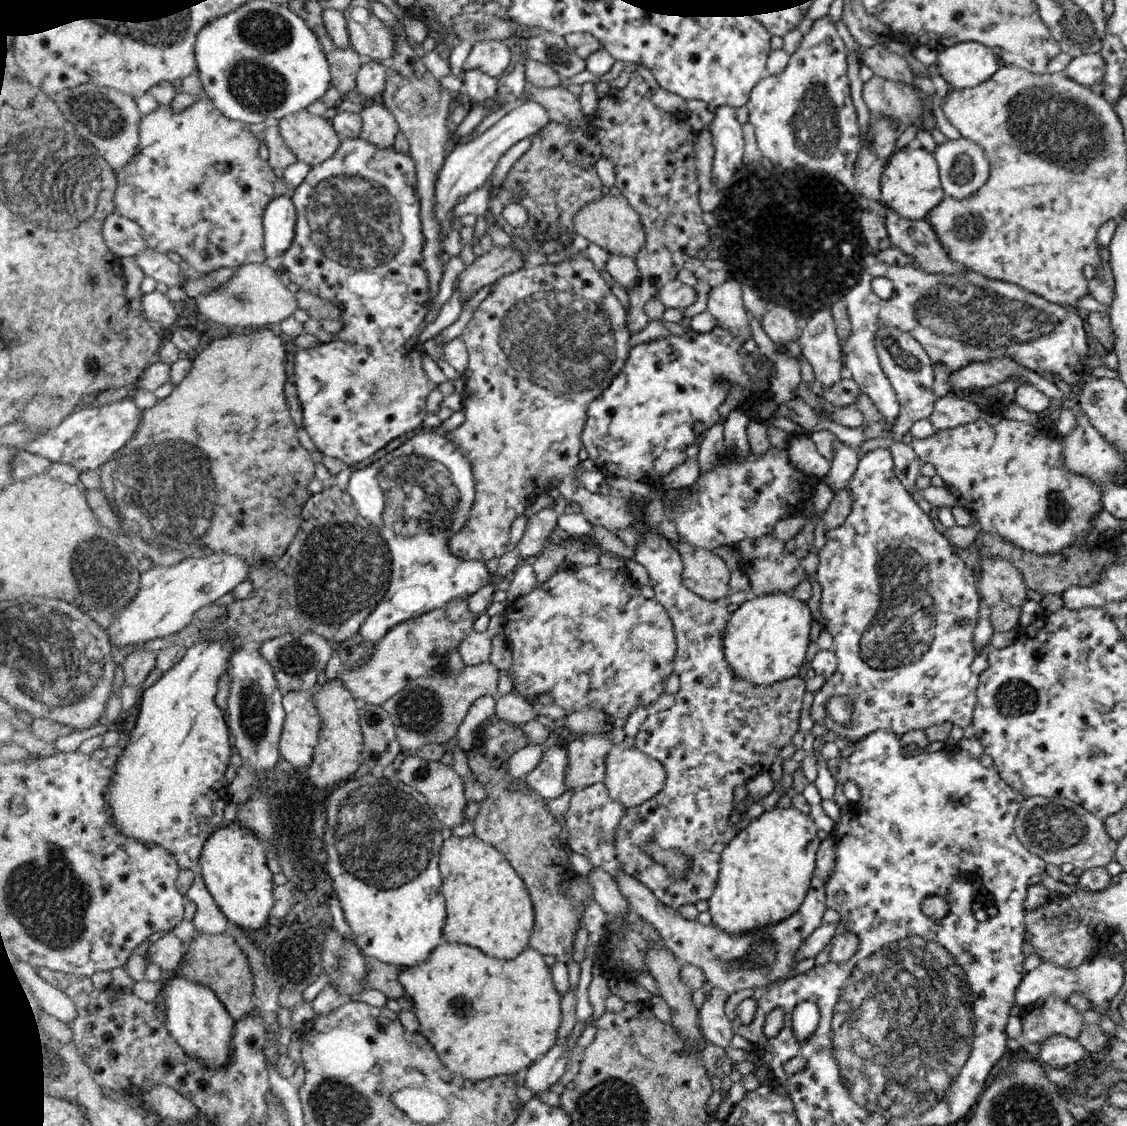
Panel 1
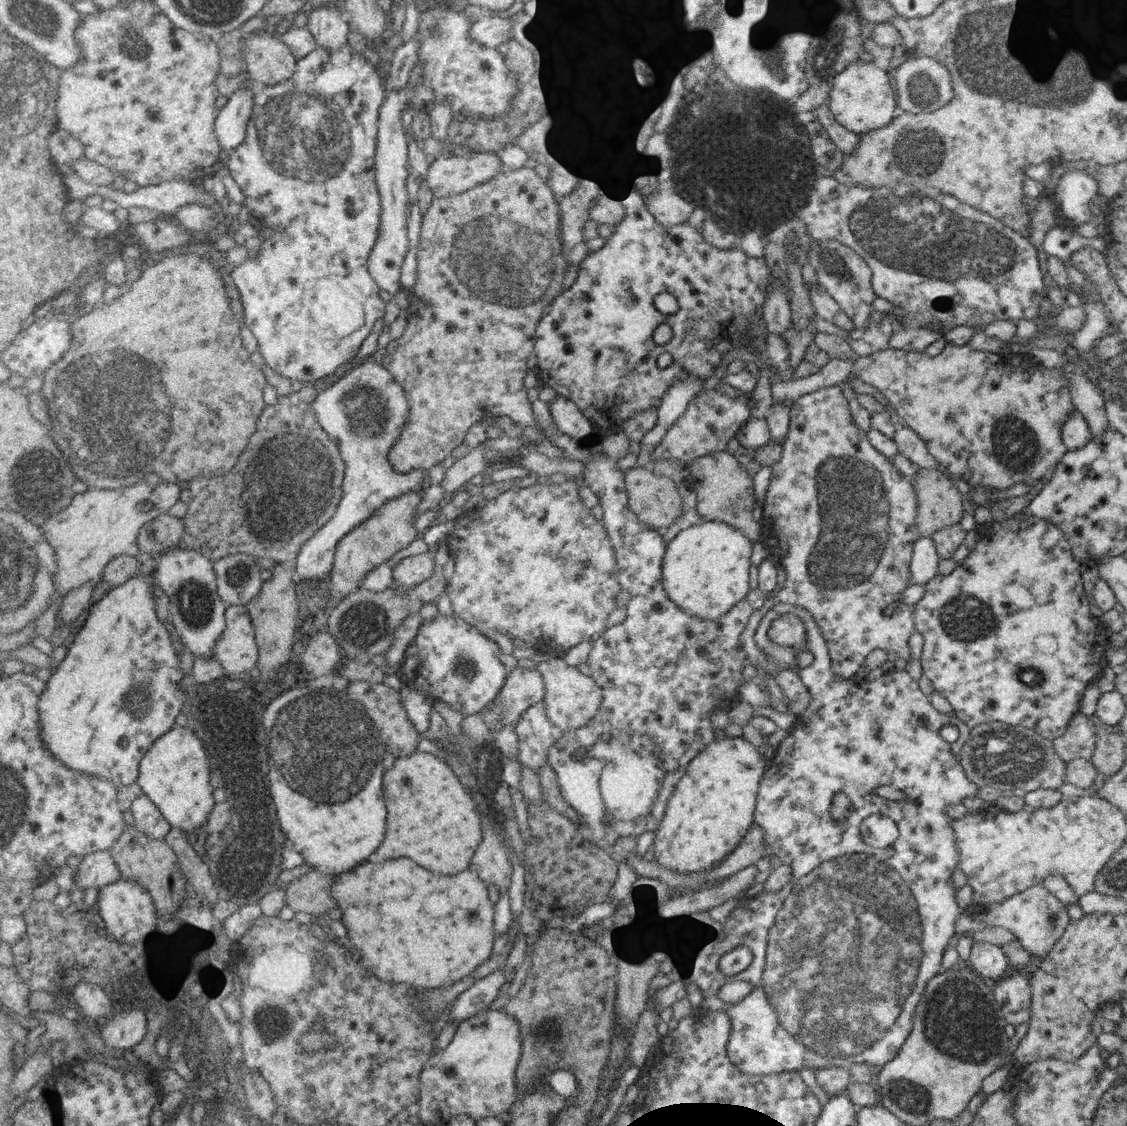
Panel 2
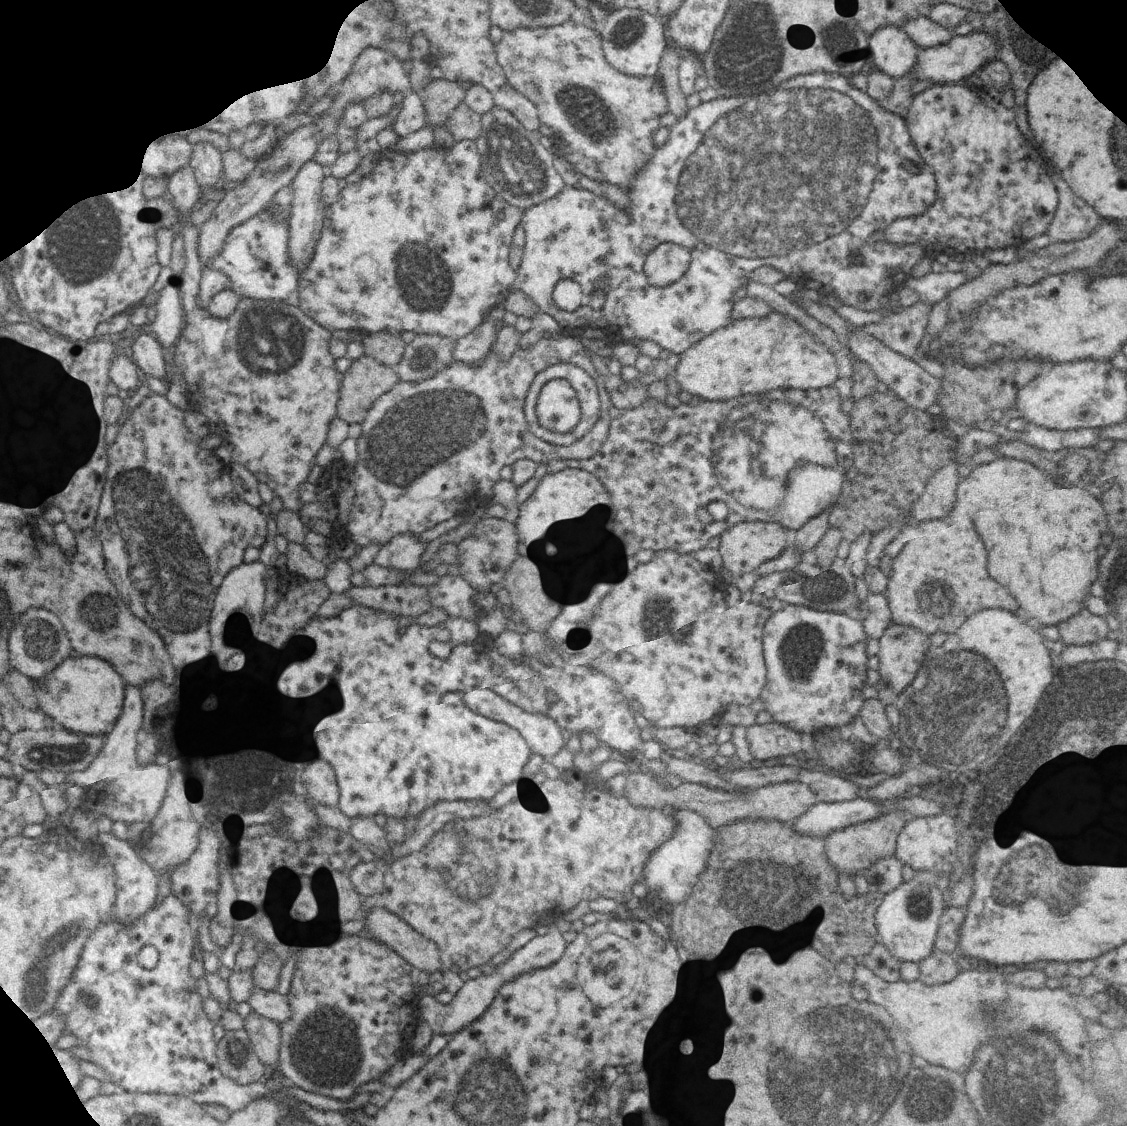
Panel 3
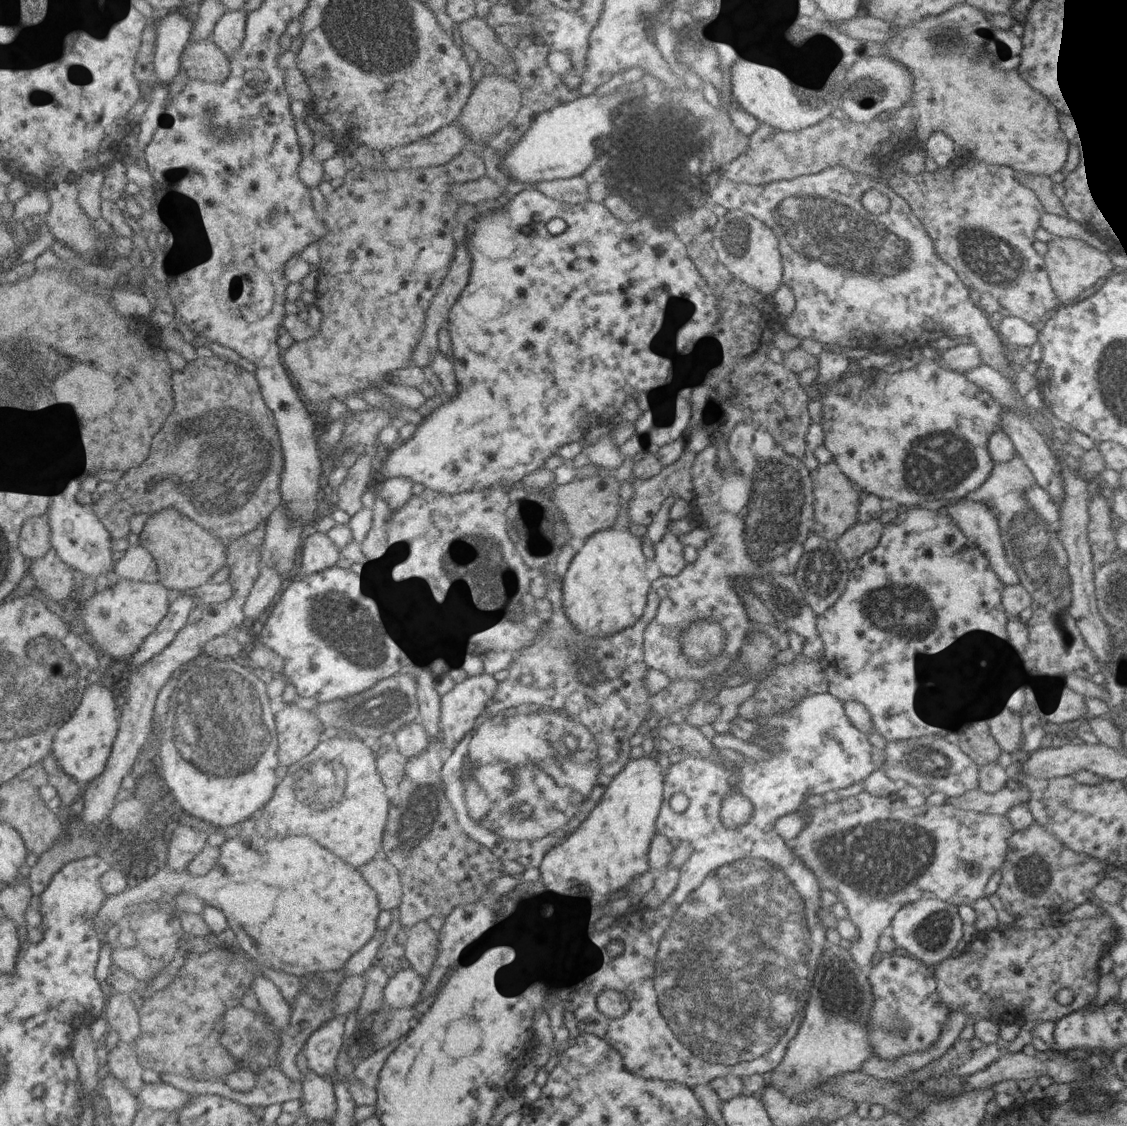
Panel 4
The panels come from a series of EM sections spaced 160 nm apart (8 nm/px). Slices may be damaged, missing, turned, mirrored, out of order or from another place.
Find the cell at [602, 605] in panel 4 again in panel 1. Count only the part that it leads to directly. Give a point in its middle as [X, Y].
[766, 643]

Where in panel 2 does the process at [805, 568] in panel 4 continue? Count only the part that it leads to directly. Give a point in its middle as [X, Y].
[926, 561]

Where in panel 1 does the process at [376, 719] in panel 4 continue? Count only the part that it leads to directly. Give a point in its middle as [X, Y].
[588, 754]

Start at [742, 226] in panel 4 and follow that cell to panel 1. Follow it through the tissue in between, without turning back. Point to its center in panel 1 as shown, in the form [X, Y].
[905, 362]

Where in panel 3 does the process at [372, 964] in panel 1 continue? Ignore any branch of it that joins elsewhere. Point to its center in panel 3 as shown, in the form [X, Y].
[1085, 626]

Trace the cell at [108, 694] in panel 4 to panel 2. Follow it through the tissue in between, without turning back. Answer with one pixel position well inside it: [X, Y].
[176, 775]

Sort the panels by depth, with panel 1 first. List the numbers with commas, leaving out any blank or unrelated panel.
1, 2, 3, 4

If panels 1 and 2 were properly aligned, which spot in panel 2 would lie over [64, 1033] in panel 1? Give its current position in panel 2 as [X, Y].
[4, 943]

